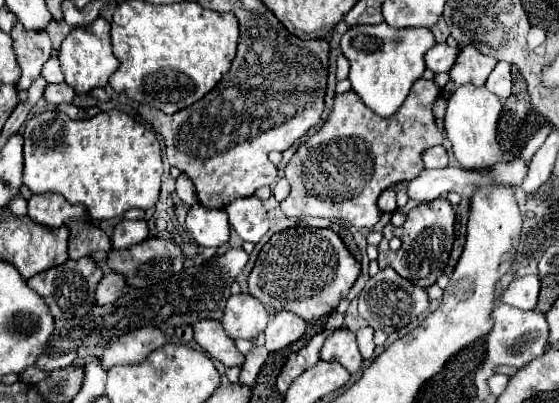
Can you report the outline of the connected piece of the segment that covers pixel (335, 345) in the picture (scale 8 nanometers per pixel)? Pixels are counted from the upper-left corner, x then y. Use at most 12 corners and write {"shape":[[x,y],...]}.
{"shape":[[346,327],[324,341],[322,361],[336,361],[354,375],[362,365],[356,335]]}

